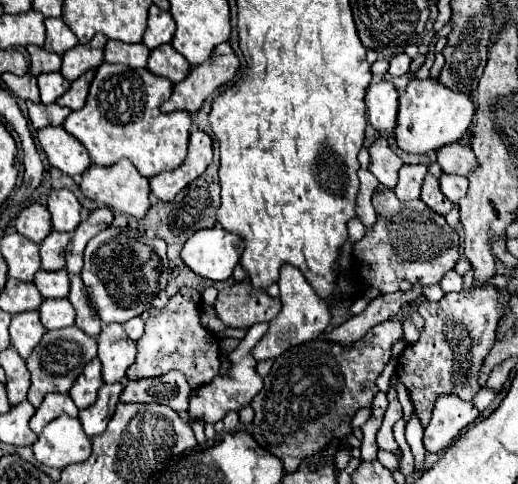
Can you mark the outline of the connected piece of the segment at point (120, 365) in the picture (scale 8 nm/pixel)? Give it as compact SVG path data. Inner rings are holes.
M106 324L98 336L98 358L106 384L122 382L136 358L136 344L126 336L122 324Z

